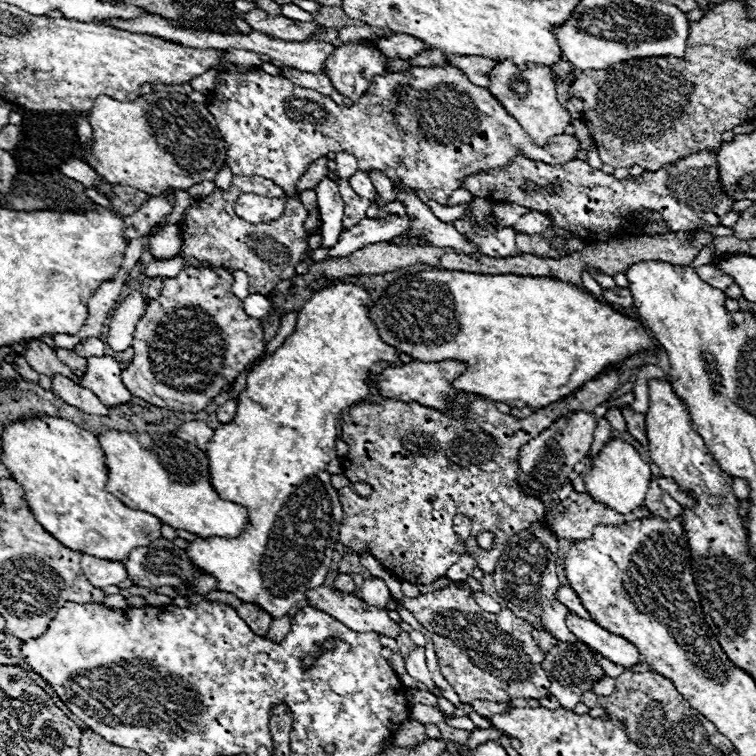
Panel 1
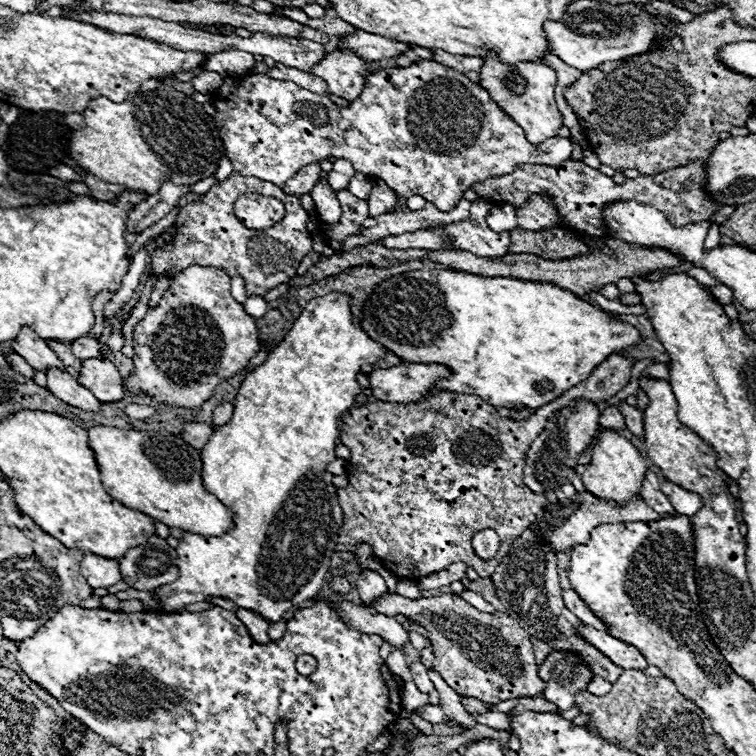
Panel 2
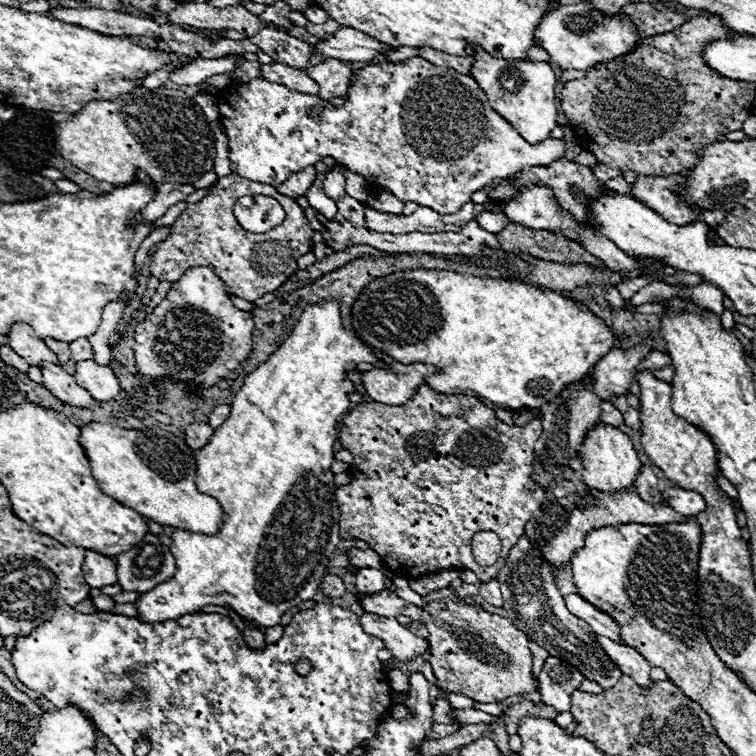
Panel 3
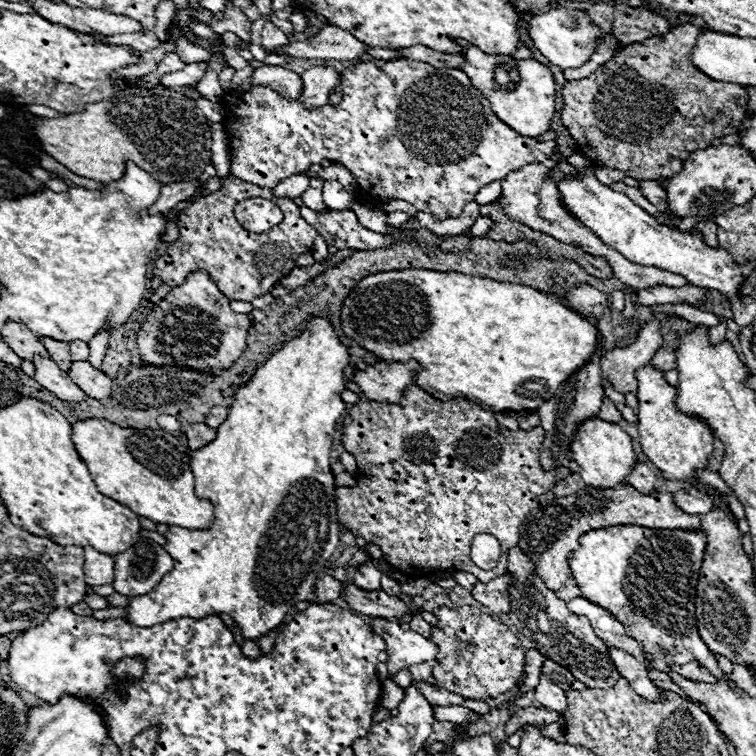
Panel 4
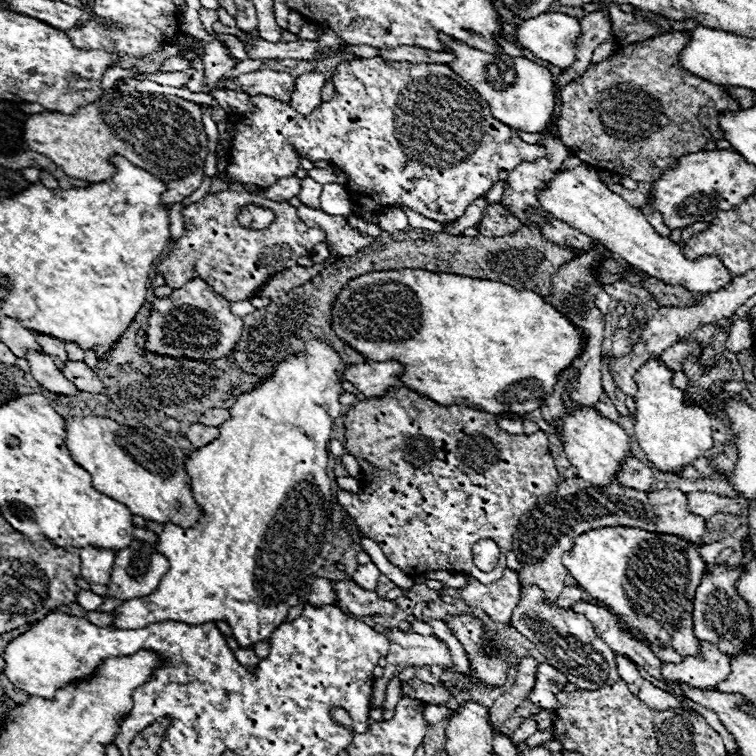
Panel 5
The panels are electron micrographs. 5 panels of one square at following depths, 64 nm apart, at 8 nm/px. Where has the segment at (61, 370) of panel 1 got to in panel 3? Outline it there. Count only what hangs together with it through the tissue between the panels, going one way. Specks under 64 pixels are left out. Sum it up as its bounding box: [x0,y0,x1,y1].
[8,324,56,366]

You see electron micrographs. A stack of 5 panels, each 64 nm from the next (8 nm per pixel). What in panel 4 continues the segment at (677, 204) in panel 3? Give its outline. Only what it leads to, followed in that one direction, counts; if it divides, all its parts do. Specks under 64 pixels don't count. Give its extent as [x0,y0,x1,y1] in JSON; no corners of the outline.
[640,180,668,214]

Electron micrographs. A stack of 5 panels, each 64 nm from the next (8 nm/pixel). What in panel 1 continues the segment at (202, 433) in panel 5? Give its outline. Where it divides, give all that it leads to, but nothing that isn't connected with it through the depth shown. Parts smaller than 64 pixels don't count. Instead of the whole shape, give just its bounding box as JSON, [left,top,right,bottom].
[174,420,214,450]

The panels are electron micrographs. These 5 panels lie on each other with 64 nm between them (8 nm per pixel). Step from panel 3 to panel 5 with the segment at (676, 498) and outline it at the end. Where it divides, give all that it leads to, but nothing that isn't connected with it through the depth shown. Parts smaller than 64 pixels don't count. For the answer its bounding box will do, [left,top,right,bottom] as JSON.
[688,492,750,518]

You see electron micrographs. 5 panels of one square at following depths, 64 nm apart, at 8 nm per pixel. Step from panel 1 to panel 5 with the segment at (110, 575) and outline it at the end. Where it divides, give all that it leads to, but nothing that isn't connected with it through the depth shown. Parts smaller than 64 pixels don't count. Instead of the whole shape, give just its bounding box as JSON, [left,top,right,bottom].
[80,546,116,584]

